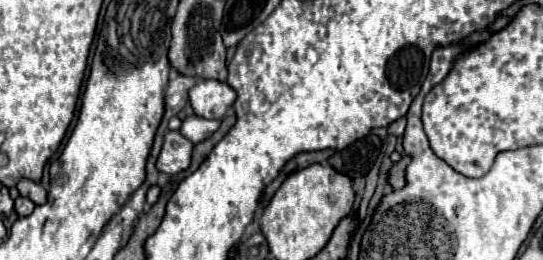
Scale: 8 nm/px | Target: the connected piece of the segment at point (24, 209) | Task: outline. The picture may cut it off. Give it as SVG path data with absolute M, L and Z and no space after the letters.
M18 196L16 198L16 212L18 212L18 216L28 216L28 214L32 214L32 210L34 210L34 202L30 200L30 198L24 198L24 196Z

